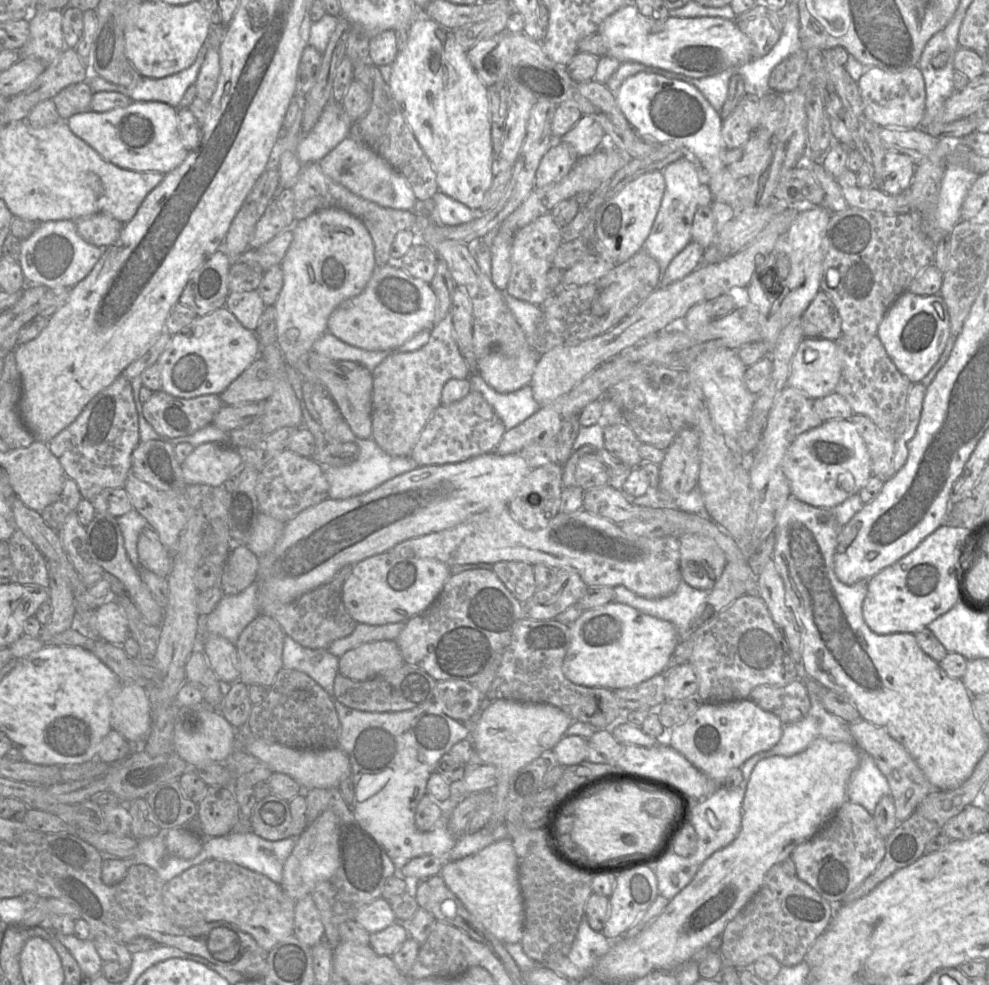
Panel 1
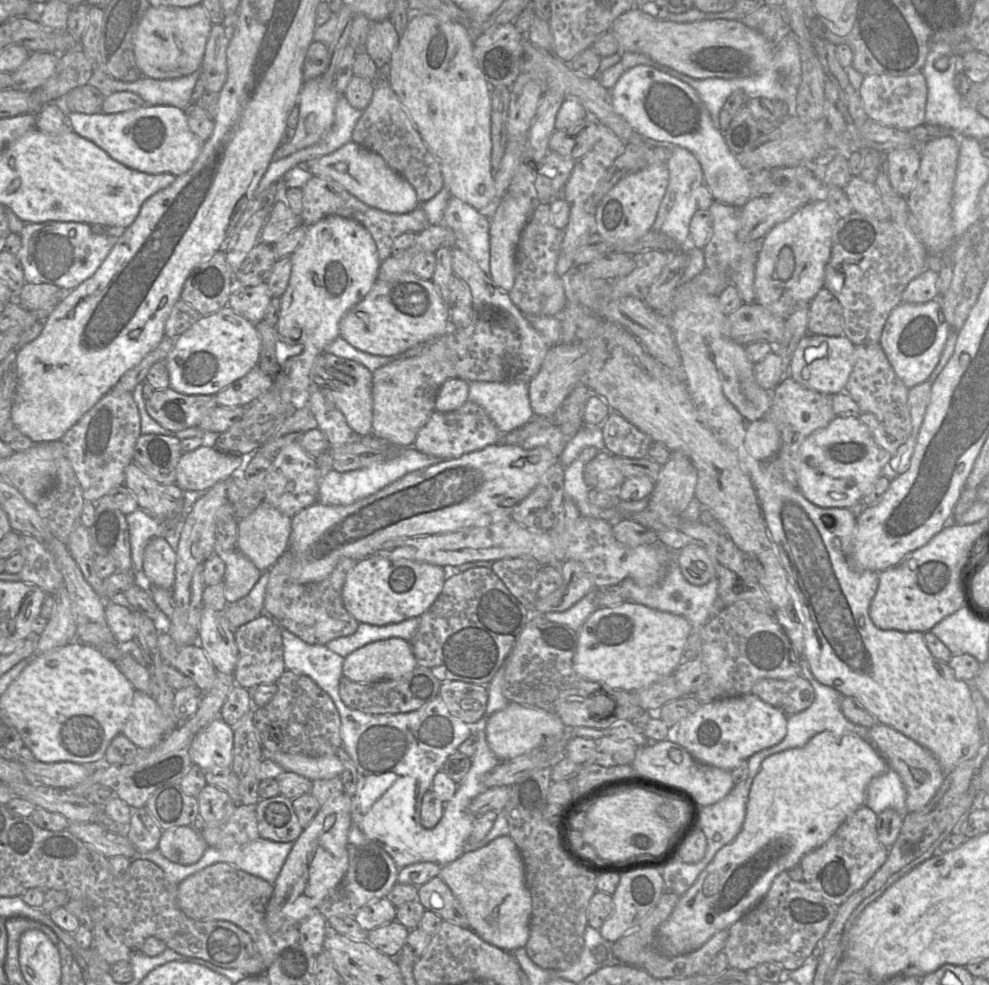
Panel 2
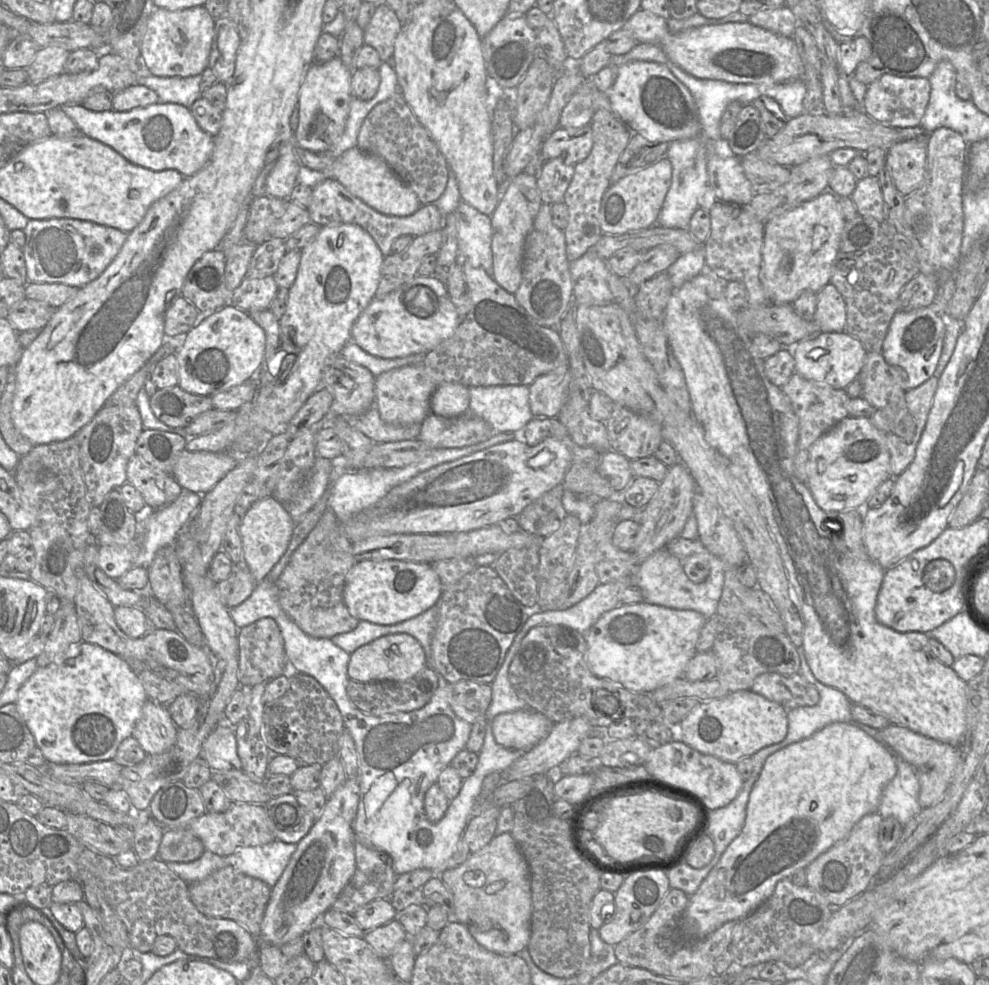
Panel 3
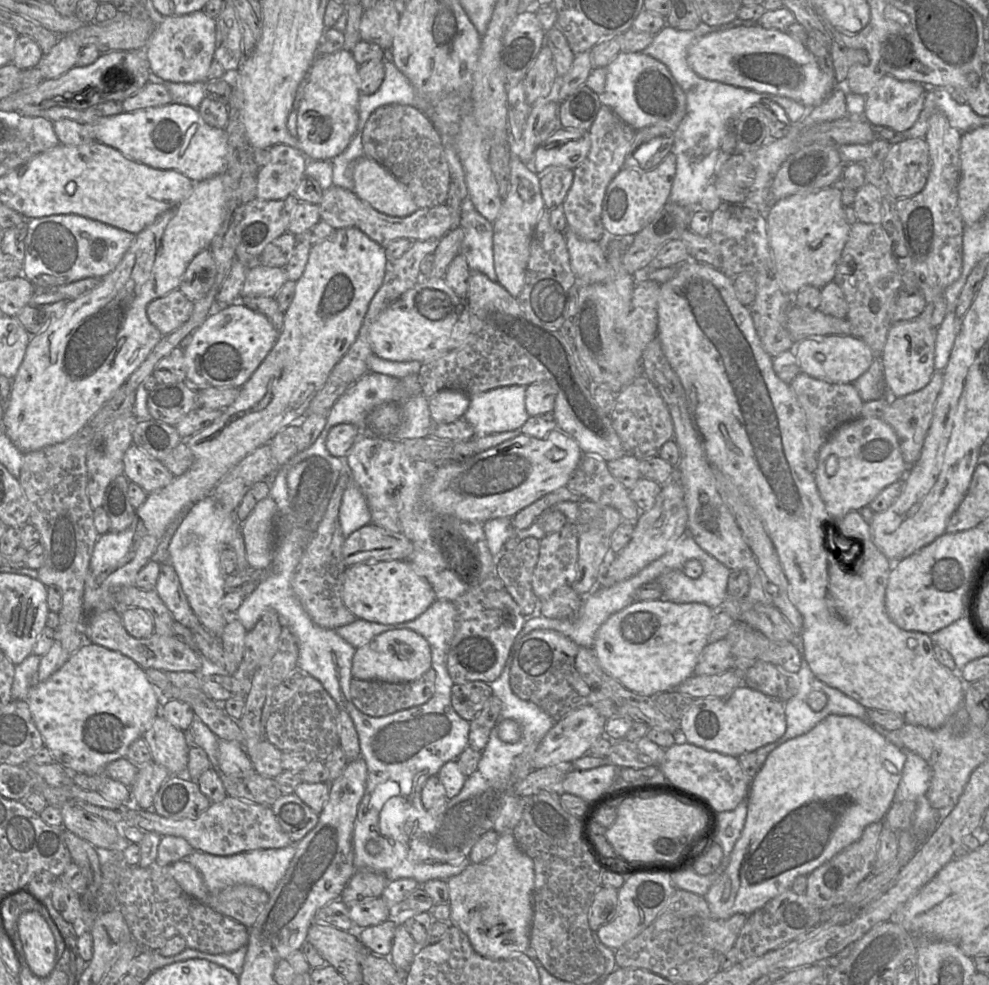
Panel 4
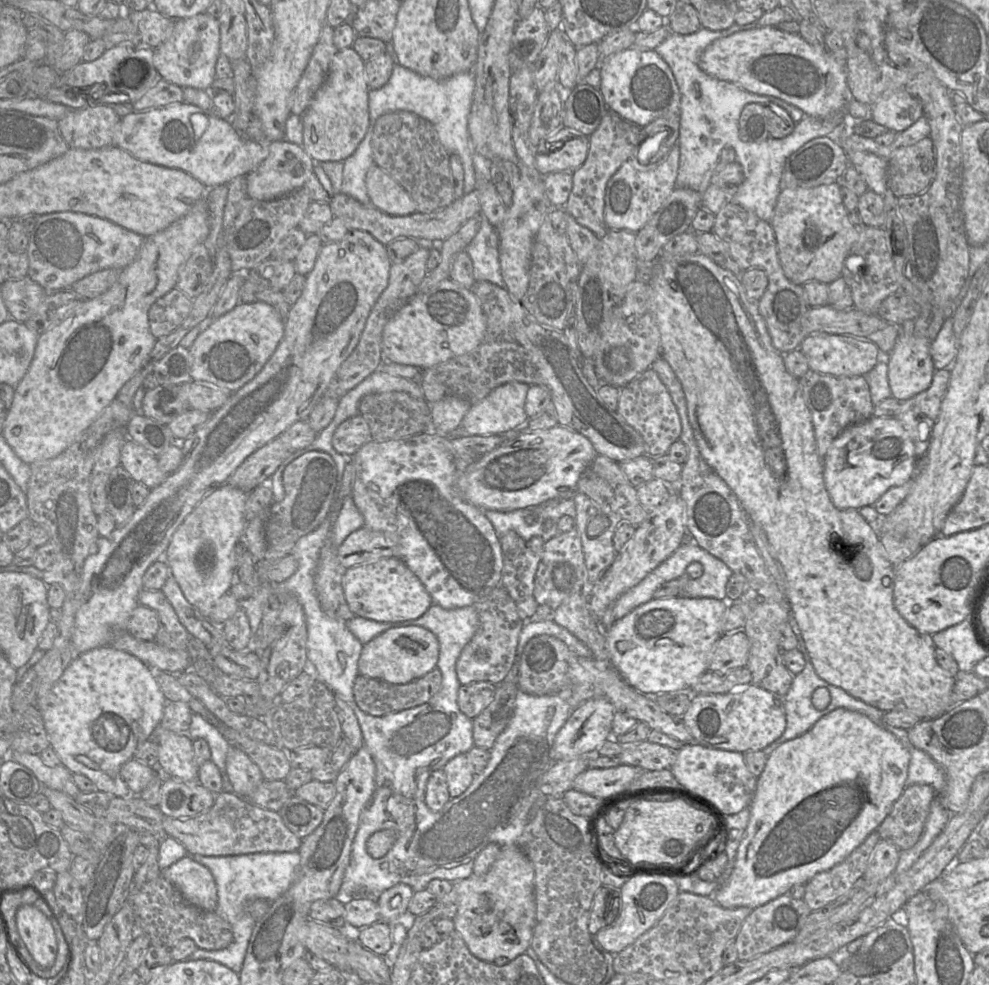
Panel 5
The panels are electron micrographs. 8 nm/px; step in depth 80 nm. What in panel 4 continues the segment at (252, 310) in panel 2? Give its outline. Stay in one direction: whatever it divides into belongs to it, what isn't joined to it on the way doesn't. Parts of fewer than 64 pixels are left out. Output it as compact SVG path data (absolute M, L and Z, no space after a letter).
M254 264L252 267L248 267L241 297L264 296L276 298L277 293L287 280L284 268Z

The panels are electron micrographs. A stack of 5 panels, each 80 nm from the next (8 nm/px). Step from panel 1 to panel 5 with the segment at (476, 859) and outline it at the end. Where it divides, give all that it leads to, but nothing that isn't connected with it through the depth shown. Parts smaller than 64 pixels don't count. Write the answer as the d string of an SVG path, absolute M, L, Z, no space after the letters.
M517 845L502 846L489 871L482 876L472 874L468 878L453 882L453 894L457 913L452 918L455 930L459 933L470 952L486 962L504 965L525 953L530 946L536 923L535 872L529 858Z

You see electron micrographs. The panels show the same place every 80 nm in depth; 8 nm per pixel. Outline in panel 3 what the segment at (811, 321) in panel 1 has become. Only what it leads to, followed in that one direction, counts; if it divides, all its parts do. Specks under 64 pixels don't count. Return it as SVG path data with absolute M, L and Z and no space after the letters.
M831 283L817 293L817 306L813 322L818 326L819 333L841 333L845 329L845 302Z

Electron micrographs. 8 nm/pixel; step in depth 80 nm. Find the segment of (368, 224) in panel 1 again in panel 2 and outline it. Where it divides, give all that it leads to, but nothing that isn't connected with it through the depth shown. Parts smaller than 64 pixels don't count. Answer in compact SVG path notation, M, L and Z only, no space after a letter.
M313 176L301 190L303 192L302 211L300 214L302 224L310 226L331 215L355 220L362 224L371 234L381 262L391 256L393 242L399 235L406 232L417 234L429 225L426 214L420 206L405 214L384 212L364 204L329 178Z

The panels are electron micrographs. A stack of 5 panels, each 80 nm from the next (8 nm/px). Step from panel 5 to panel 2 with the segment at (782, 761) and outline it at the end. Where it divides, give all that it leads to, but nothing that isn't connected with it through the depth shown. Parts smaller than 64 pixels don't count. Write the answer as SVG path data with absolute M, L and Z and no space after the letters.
M823 731L815 735L800 748L794 748L772 754L762 761L761 767L755 776L746 805L746 815L741 831L729 844L723 846L714 856L713 860L700 873L691 888L680 896L679 901L671 915L660 925L655 936L656 949L667 956L677 956L692 952L703 945L715 933L728 929L753 907L755 907L767 894L774 878L782 871L799 864L804 855L823 845L857 808L865 805L867 788L870 782L888 769L888 765L870 740L857 734L836 735L831 731Z

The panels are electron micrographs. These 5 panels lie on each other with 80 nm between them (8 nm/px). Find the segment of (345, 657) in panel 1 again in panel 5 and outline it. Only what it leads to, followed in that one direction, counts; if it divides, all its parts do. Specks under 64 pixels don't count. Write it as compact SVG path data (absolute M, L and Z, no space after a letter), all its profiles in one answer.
M421 626L392 628L363 645L358 660L358 673L391 684L407 684L437 667L438 657L438 639L428 629Z

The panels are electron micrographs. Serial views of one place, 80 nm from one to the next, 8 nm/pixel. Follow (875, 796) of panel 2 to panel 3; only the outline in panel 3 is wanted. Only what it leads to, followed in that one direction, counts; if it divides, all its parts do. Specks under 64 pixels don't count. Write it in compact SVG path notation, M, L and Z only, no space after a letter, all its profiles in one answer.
M897 757L897 773L883 790L877 812L883 818L895 818L904 828L922 811L919 792L920 783L912 766Z

